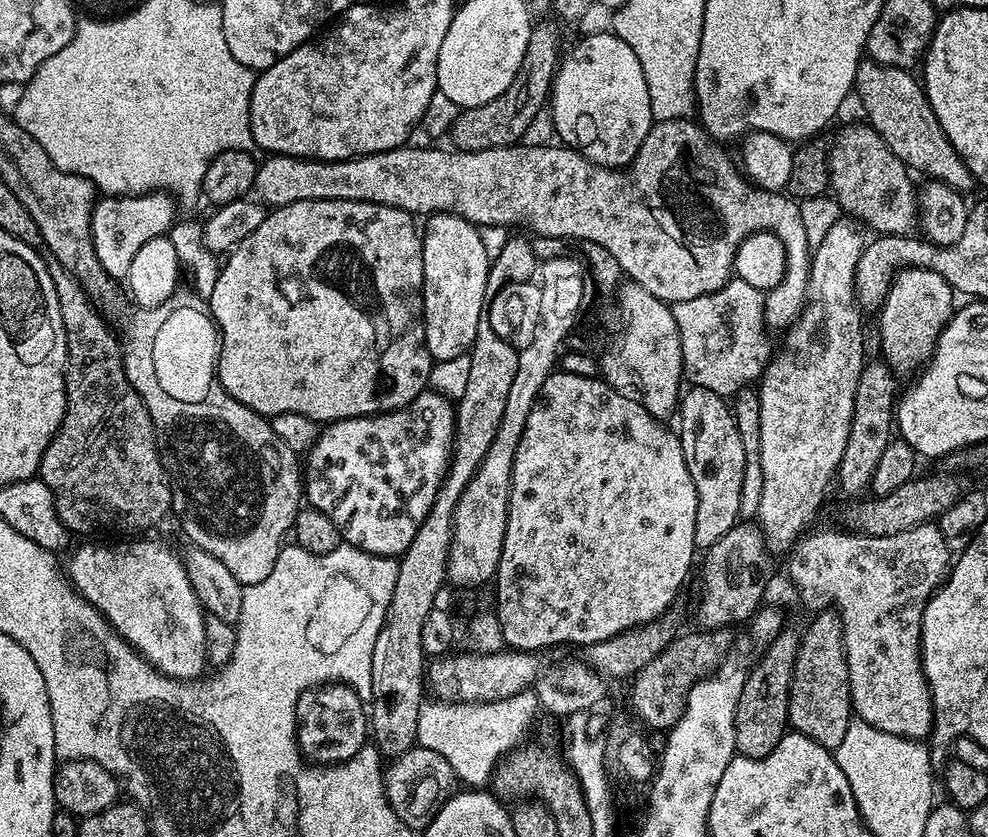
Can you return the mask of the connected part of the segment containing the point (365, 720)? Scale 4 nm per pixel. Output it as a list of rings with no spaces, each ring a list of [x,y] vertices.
[[[321,683],[308,688],[296,703],[296,743],[305,761],[317,766],[345,764],[366,744],[370,716],[365,701],[348,685]]]

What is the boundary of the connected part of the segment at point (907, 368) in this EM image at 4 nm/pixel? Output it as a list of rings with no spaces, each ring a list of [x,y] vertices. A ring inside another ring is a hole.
[[[903,268],[893,278],[885,300],[878,309],[881,330],[880,352],[897,377],[915,373],[934,354],[938,338],[947,326],[958,300],[957,293],[934,269]]]

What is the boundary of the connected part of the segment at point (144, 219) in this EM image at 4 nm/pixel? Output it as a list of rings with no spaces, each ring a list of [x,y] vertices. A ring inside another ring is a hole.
[[[161,190],[159,192],[142,192],[138,196],[111,196],[105,195],[97,199],[92,205],[92,237],[94,238],[94,254],[98,254],[98,262],[113,281],[120,282],[127,277],[130,270],[130,262],[134,254],[138,253],[146,242],[152,238],[165,235],[178,220],[178,204],[169,193]]]

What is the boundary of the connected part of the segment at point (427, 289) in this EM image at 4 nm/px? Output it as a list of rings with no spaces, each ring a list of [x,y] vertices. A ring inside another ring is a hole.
[[[433,212],[422,224],[422,266],[424,267],[424,333],[433,361],[468,354],[478,333],[478,320],[486,315],[486,278],[490,259],[482,246],[477,225],[452,212]]]

